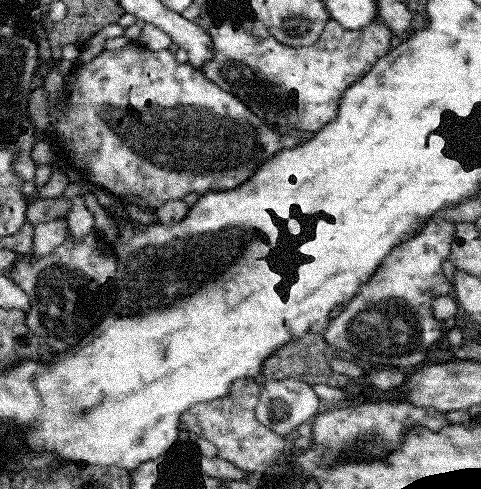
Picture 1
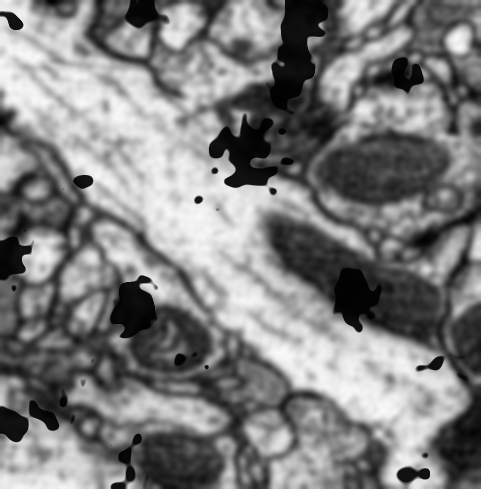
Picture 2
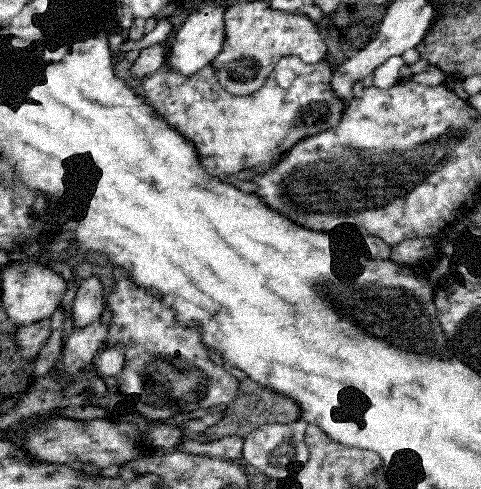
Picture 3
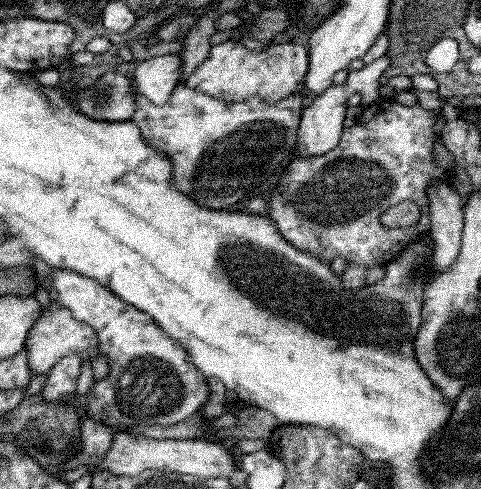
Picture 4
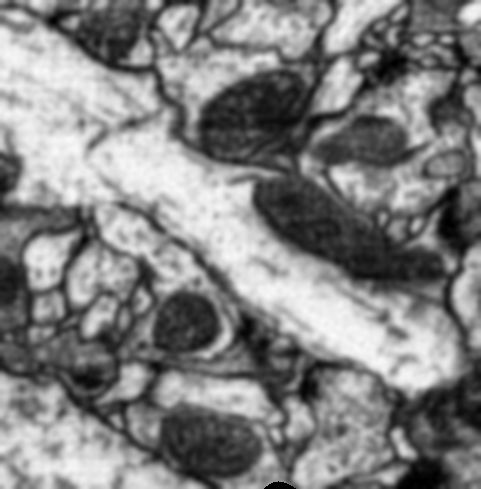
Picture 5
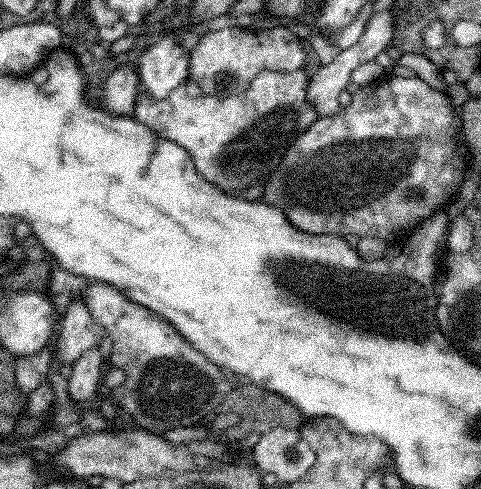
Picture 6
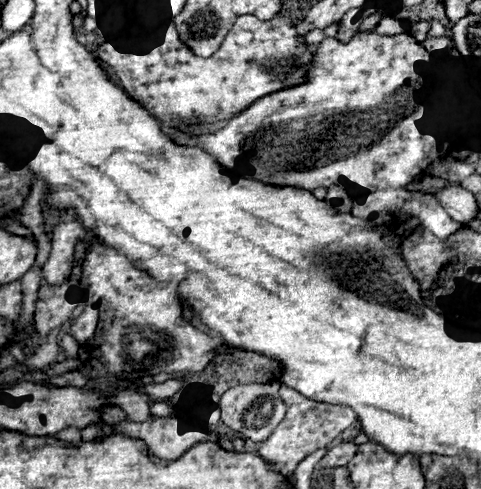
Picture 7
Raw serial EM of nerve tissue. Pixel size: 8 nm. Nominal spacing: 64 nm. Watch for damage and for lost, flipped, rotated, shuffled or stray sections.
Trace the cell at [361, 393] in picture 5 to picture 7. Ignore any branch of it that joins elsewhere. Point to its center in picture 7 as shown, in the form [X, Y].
[308, 426]

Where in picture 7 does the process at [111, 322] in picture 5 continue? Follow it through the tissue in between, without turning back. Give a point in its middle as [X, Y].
[54, 308]

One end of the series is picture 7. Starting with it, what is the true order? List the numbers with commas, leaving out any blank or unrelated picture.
7, 3, 1, 6, 2, 4, 5

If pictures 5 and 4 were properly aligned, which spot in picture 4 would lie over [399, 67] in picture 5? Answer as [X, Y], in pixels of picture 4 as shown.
[378, 111]

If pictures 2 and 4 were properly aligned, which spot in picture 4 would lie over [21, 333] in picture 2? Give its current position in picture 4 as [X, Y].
[2, 400]

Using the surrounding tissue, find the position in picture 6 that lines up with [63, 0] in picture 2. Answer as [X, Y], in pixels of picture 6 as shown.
[39, 74]

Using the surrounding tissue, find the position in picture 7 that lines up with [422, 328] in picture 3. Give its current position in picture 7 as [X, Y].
[392, 282]

